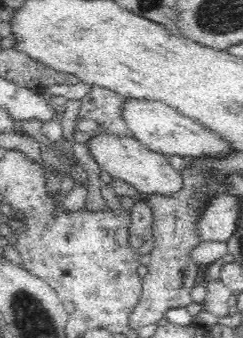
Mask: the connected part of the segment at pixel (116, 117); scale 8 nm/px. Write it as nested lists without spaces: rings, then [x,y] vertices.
[[[91,86],[90,91],[80,100],[79,119],[93,119],[114,134],[128,134],[123,118],[123,100],[111,89]]]

